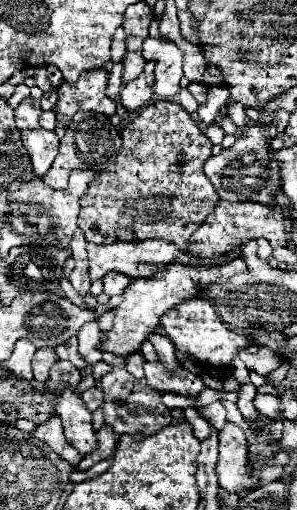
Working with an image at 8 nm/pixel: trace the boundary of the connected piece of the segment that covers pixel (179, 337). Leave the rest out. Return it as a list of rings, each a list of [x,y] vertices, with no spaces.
[[[192,298],[192,300],[186,300],[184,304],[178,304],[176,308],[172,308],[170,312],[166,312],[160,318],[160,324],[168,332],[168,336],[172,338],[172,342],[178,350],[194,356],[202,366],[212,368],[212,370],[228,368],[232,358],[236,358],[238,350],[252,344],[252,338],[248,340],[246,336],[228,330],[224,326],[224,322],[220,322],[216,318],[212,302],[204,300],[204,298]]]

